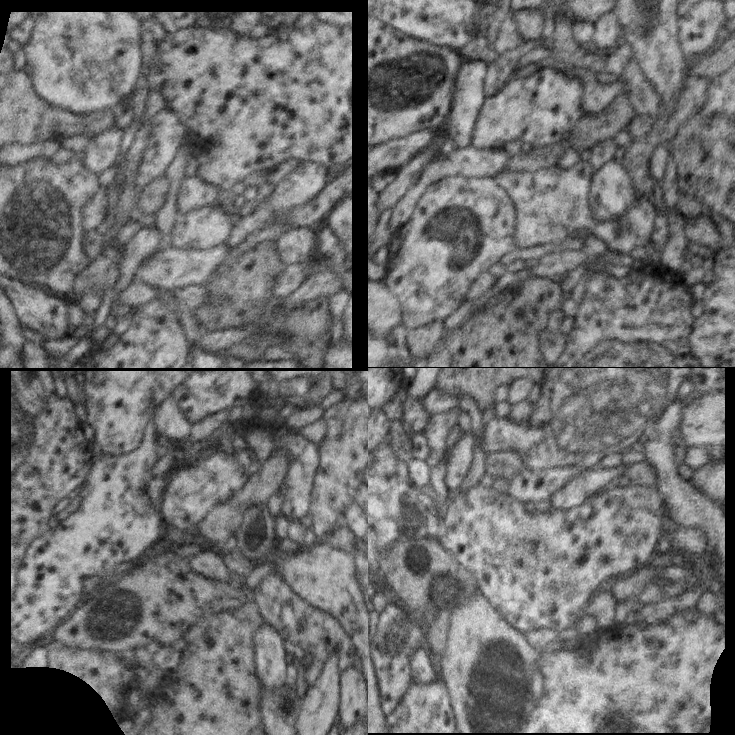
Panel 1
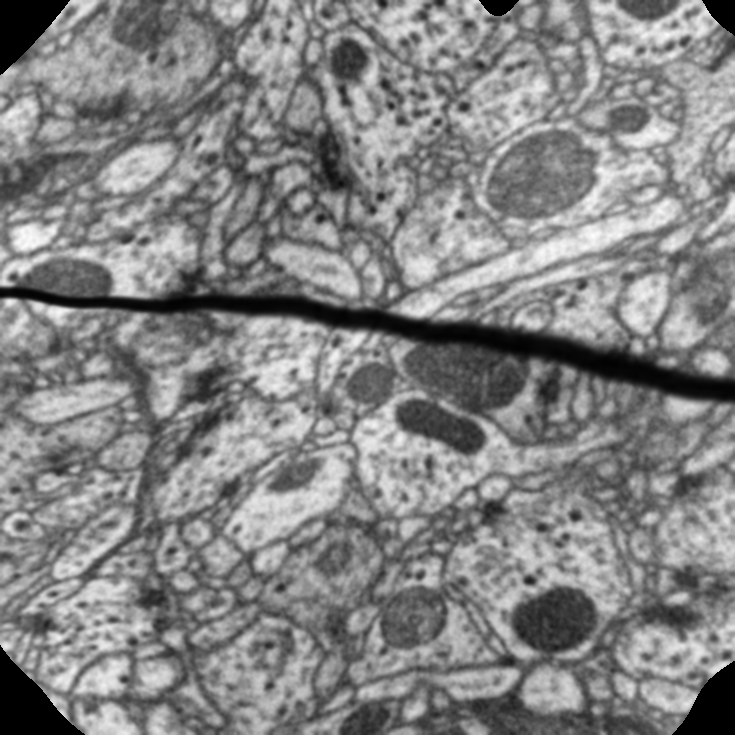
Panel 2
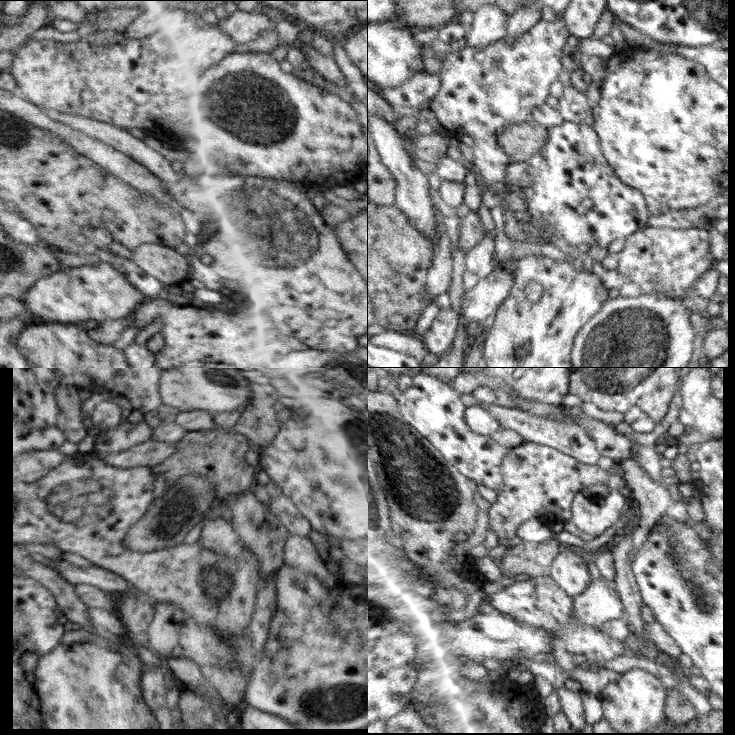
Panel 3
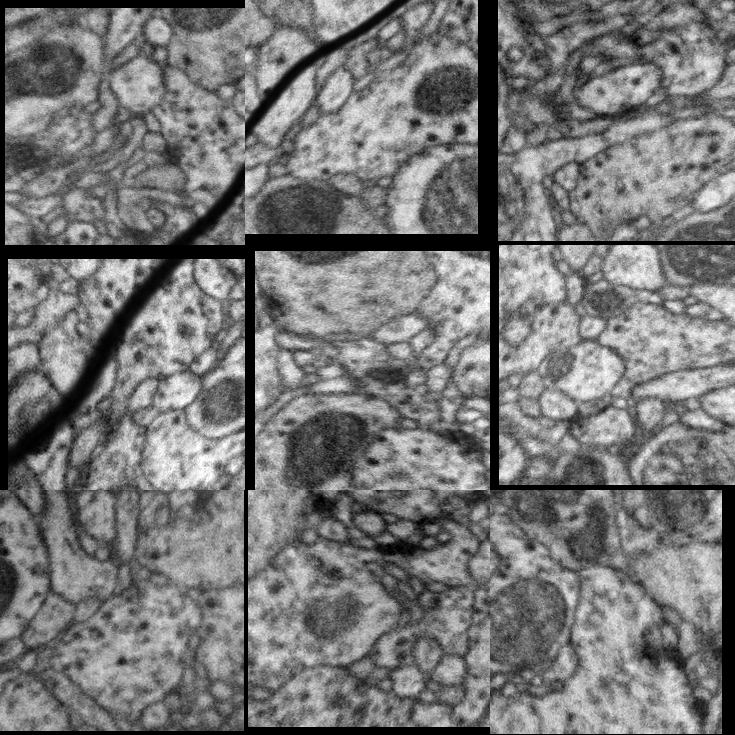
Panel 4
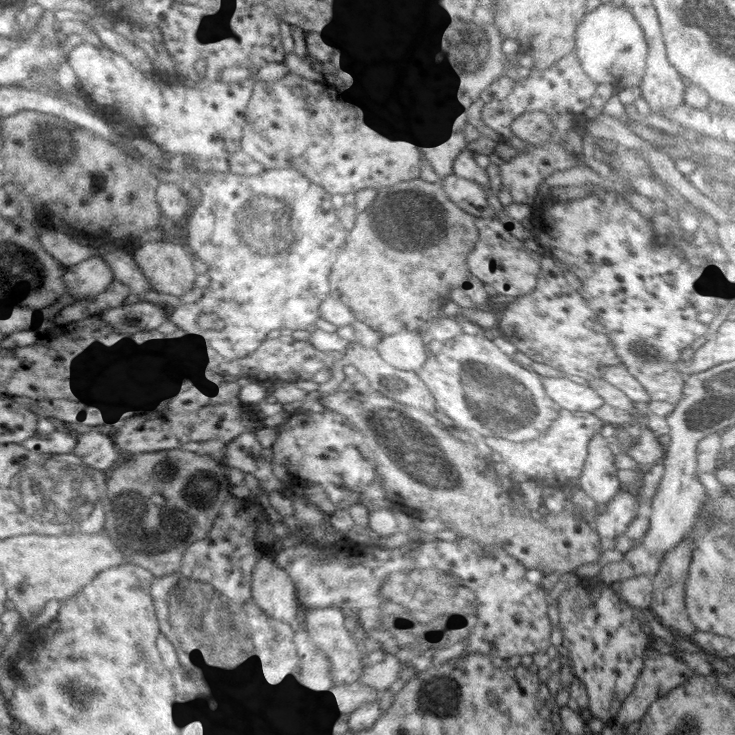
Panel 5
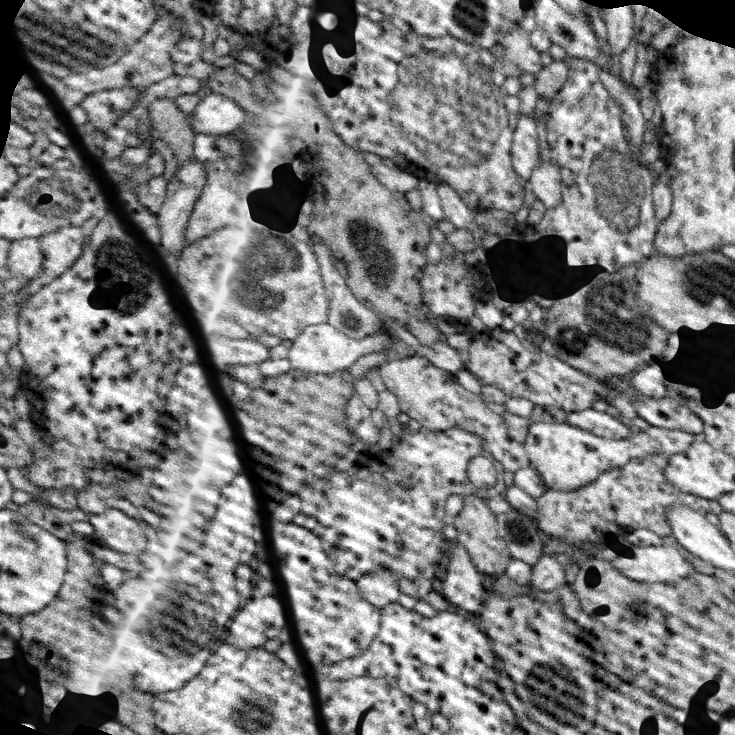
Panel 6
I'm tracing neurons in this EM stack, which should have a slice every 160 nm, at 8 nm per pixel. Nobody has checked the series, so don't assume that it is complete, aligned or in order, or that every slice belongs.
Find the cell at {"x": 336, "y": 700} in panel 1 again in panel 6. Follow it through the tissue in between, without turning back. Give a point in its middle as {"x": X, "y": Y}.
{"x": 705, "y": 540}

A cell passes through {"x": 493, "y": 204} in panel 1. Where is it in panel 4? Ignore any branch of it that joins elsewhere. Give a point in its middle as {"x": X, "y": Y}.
{"x": 239, "y": 389}

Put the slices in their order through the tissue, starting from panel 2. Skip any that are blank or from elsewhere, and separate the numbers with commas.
2, 3, 4, 5, 6, 1

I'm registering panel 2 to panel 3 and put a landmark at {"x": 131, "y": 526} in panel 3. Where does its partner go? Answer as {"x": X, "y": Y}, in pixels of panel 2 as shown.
{"x": 313, "y": 660}

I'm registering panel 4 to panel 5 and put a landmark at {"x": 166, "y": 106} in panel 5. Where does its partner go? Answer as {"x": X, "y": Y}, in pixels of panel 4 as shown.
{"x": 569, "y": 102}

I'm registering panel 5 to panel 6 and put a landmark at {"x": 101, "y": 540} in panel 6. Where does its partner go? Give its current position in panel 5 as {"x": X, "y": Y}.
{"x": 552, "y": 104}

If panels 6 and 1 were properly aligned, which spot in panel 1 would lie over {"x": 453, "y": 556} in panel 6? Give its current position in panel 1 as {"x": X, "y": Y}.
{"x": 211, "y": 493}

